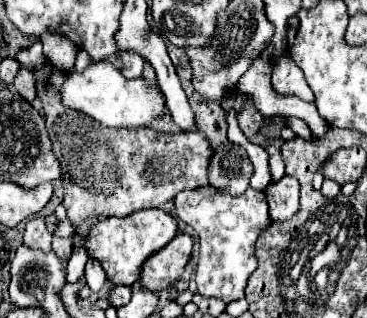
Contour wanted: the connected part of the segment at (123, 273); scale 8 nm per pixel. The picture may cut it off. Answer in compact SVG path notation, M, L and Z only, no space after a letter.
M142 209L126 217L108 217L90 227L84 237L84 247L88 257L98 259L102 269L108 275L108 281L116 285L134 285L140 277L142 263L158 253L174 235L178 233L176 221L162 209Z

